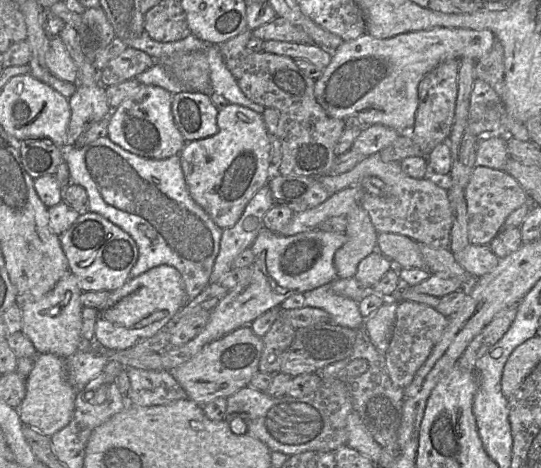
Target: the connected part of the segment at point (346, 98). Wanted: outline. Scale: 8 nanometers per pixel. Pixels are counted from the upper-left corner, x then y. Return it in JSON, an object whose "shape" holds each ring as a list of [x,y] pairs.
{"shape":[[[435,27],[386,39],[375,38],[365,33],[354,40],[342,42],[332,52],[330,63],[315,81],[315,98],[330,117],[344,120],[349,116],[355,116],[365,126],[381,124],[396,130],[399,134],[404,134],[409,132],[414,125],[419,102],[418,86],[423,77],[449,59],[471,58],[477,62],[490,52],[494,42],[494,34],[487,29]]]}

